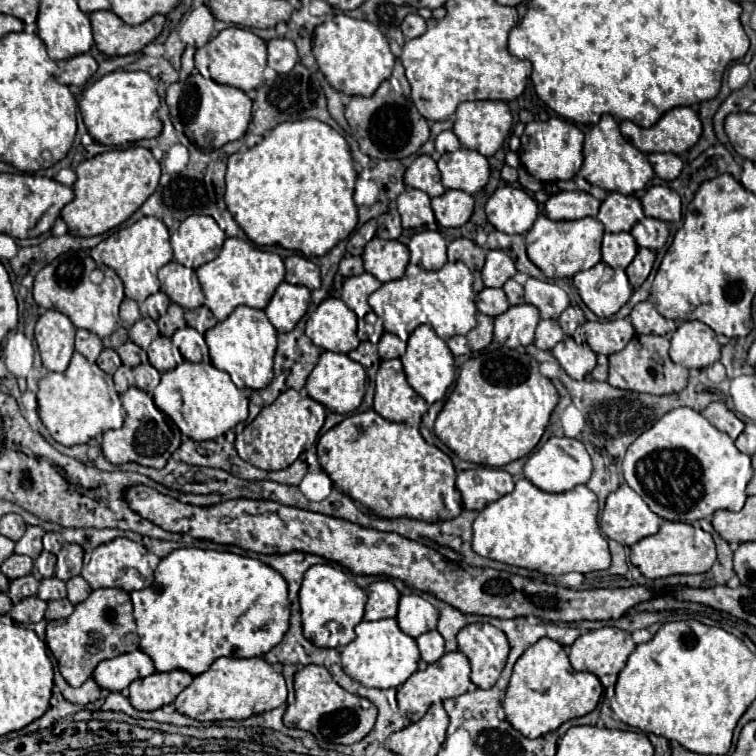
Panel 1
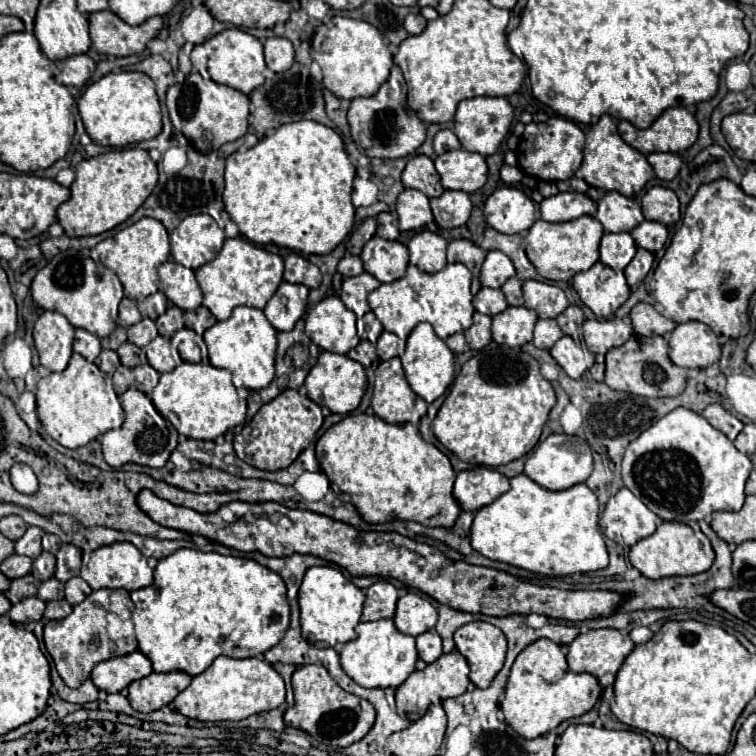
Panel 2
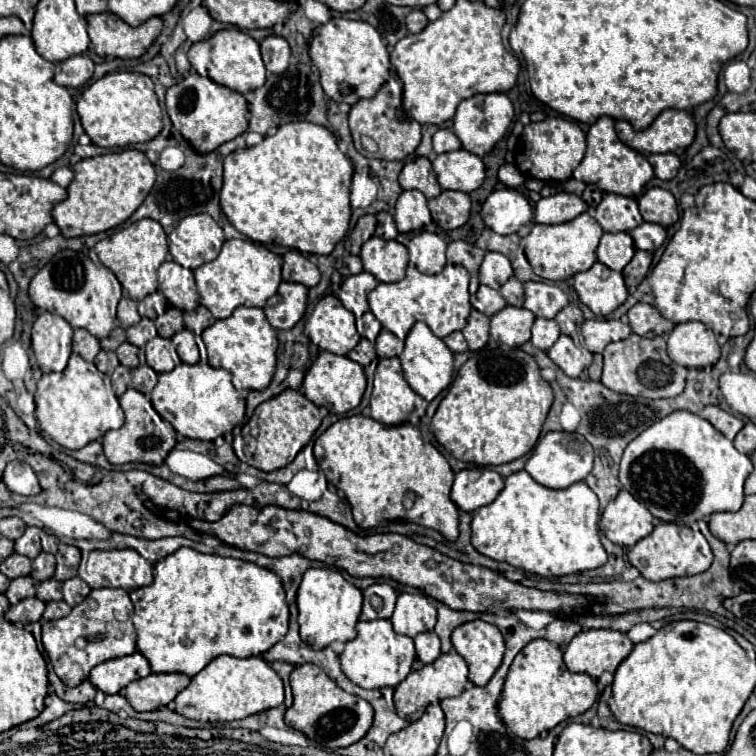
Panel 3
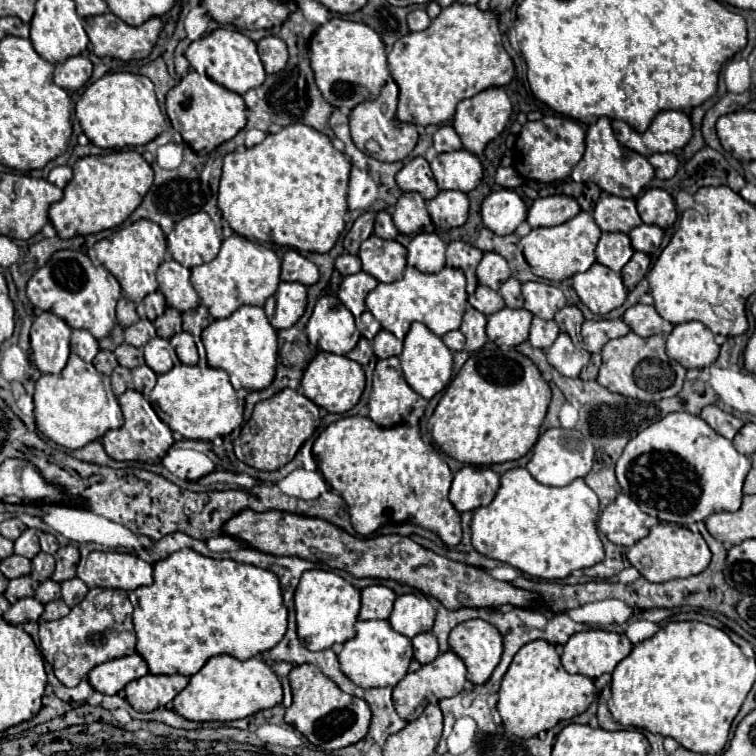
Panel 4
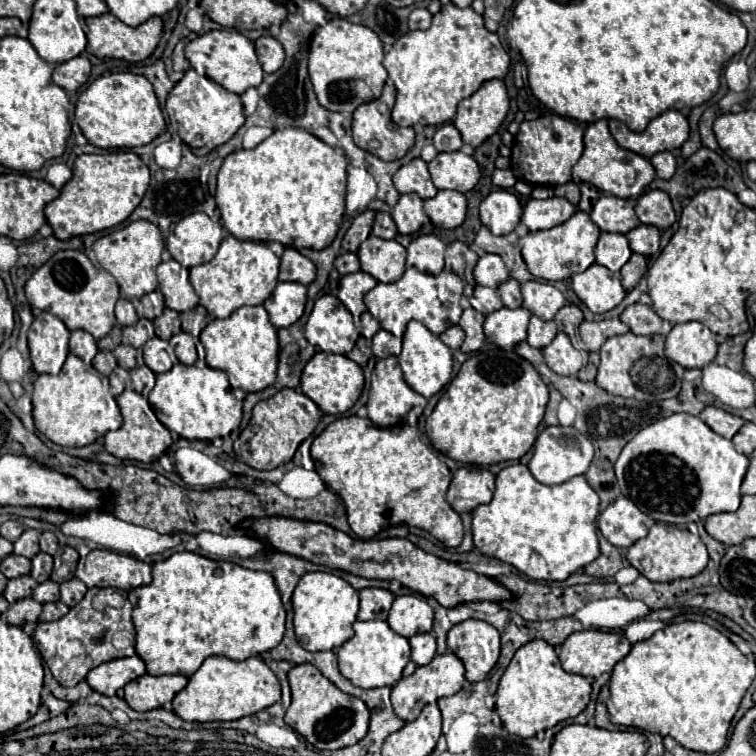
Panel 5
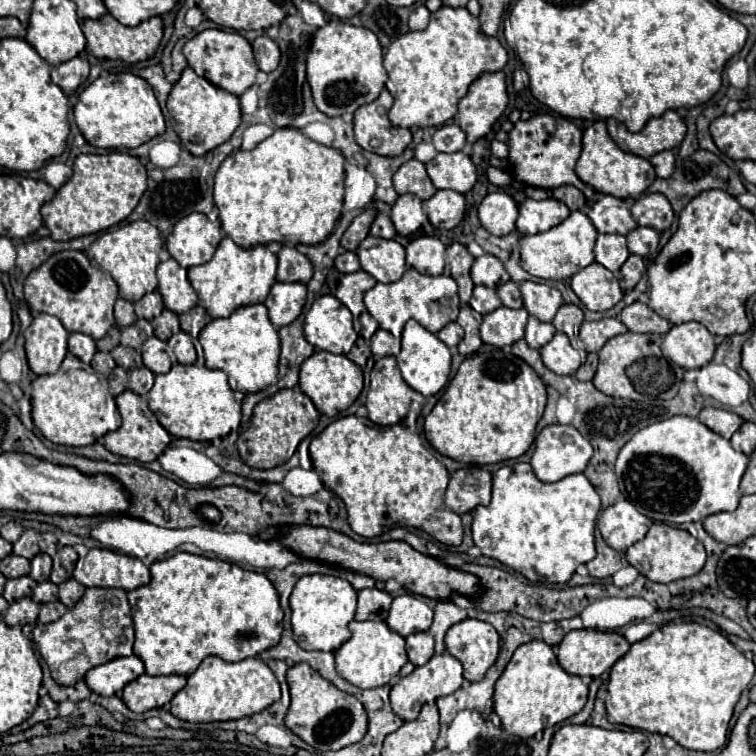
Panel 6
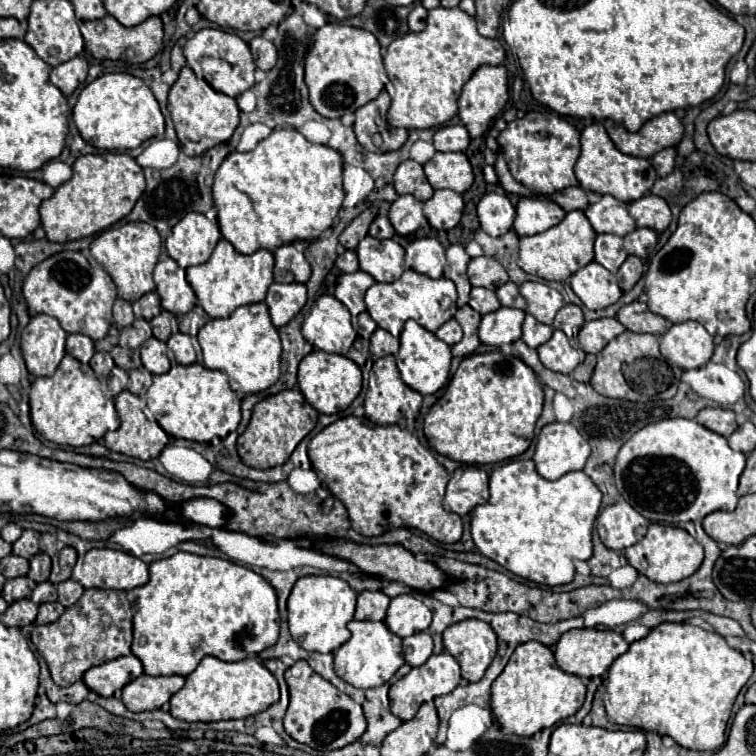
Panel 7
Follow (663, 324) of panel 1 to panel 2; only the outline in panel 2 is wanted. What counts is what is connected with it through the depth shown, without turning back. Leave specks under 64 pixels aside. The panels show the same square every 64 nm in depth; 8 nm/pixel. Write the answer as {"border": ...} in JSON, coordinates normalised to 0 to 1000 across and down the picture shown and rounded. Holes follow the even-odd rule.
{"border":[[[857,399],[841,402],[833,413],[833,423],[836,423],[836,434],[844,444],[876,444],[894,434],[894,426],[870,415],[865,410],[865,405]]]}

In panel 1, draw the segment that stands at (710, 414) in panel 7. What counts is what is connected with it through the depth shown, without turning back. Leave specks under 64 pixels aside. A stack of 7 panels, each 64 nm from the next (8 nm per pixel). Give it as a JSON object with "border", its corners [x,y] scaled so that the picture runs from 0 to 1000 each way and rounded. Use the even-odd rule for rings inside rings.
{"border":[[[942,532],[931,545],[929,550],[942,561],[947,563],[950,569],[960,571],[968,582],[974,582],[979,577],[979,571],[984,569],[984,558],[960,540],[958,532]]]}

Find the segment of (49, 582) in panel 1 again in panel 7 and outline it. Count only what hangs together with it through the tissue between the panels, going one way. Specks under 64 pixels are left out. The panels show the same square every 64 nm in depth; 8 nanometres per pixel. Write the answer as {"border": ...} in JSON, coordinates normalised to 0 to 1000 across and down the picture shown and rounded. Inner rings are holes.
{"border":[[[56,770],[45,778],[42,788],[40,788],[42,796],[48,799],[58,799],[58,796],[74,796],[74,775],[69,770]]]}

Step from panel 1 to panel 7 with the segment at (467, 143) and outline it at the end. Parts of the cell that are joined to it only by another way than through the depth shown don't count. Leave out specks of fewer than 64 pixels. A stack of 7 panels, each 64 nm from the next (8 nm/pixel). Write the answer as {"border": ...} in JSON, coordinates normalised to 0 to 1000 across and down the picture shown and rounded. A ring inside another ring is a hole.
{"border":[[[635,87],[616,108],[606,132],[606,153],[622,183],[638,180],[672,132],[672,101],[667,87]]]}

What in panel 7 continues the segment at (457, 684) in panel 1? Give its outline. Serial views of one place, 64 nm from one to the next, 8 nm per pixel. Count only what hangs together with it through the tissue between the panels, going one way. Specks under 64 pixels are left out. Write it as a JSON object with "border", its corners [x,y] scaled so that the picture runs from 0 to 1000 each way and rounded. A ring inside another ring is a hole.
{"border":[[[593,862],[585,865],[571,865],[566,870],[563,878],[545,884],[542,892],[537,892],[534,897],[529,897],[524,905],[516,907],[516,934],[519,934],[519,944],[526,947],[529,952],[545,952],[553,942],[553,937],[561,929],[571,929],[579,921],[595,918],[606,905],[608,905],[611,894],[608,894],[608,878],[603,876],[601,868],[595,868]]]}

